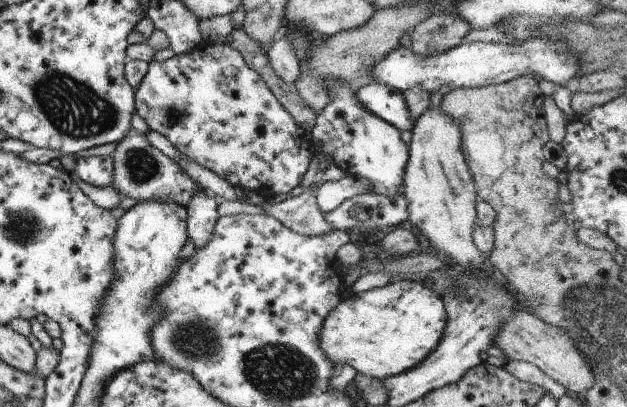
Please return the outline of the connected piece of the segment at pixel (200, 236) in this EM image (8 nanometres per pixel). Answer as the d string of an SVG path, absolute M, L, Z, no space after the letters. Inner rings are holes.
M204 189L195 192L186 208L186 232L194 248L203 248L210 242L213 226L218 218L216 205L218 199Z

